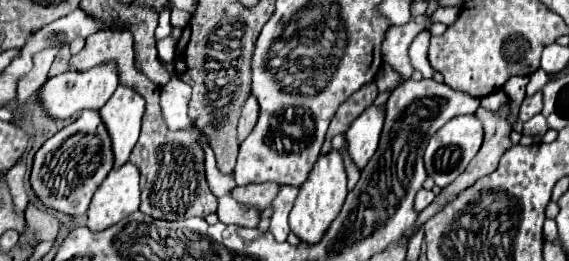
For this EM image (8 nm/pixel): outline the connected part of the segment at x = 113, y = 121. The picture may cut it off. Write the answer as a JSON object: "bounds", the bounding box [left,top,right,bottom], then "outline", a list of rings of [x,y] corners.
{"bounds":[100,86,144,168],"outline":[[[118,86],[106,106],[100,108],[100,118],[112,140],[114,168],[120,168],[128,162],[128,156],[140,134],[142,114],[144,98],[126,86]]]}

